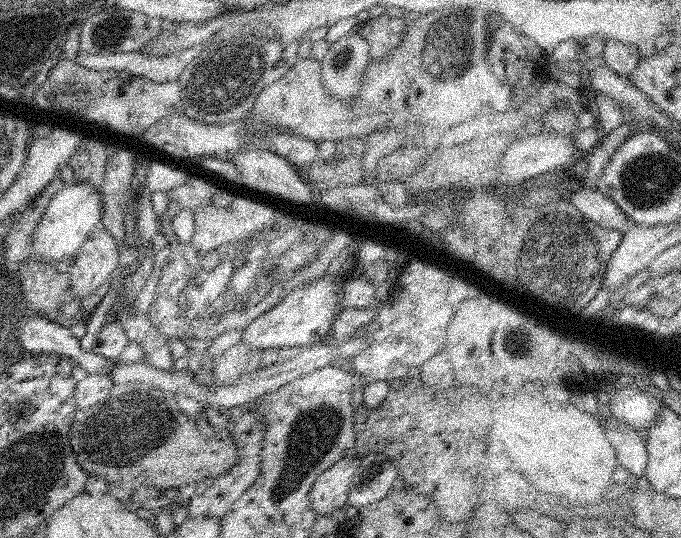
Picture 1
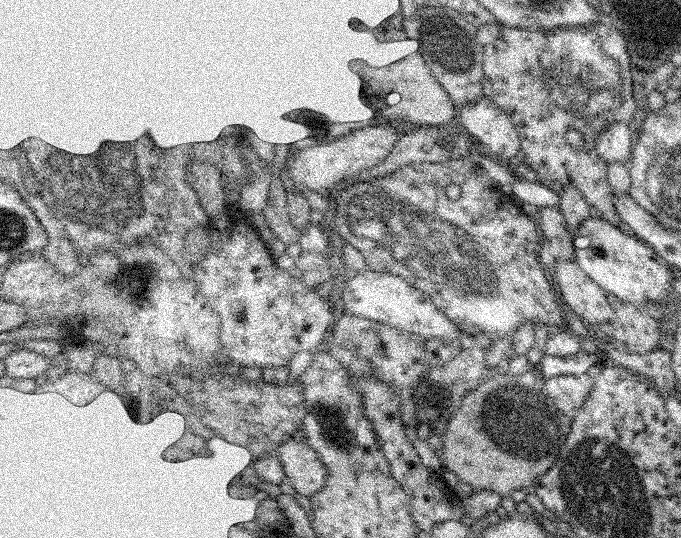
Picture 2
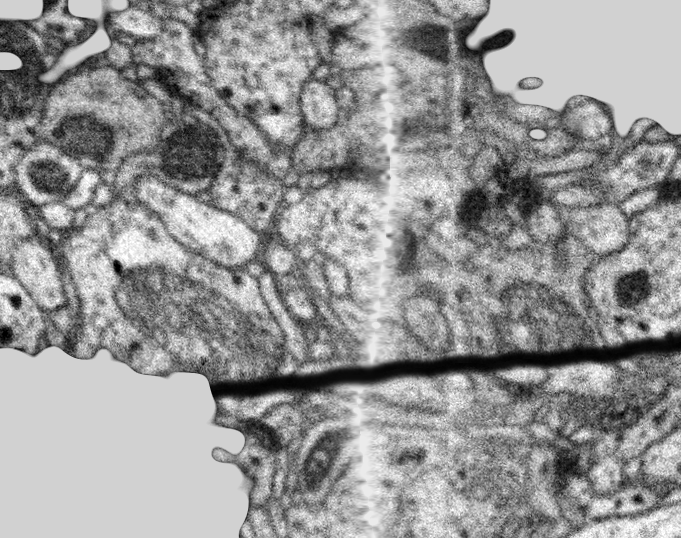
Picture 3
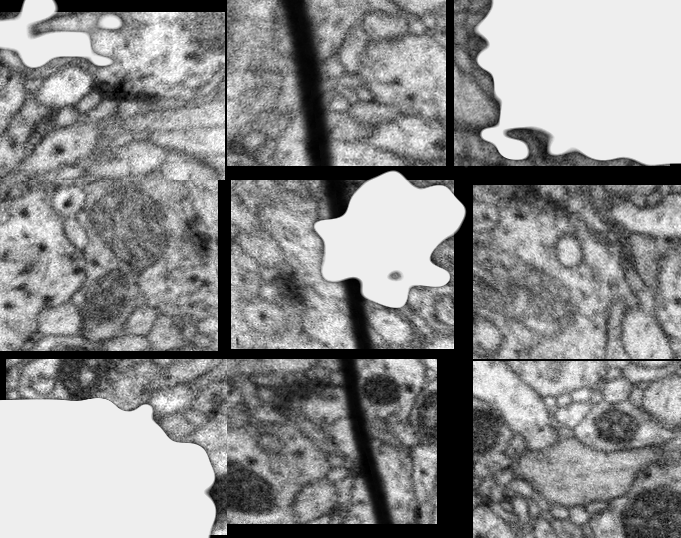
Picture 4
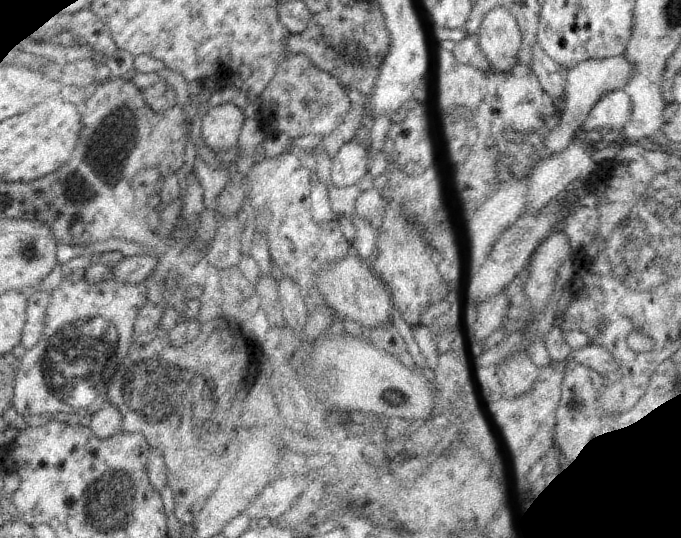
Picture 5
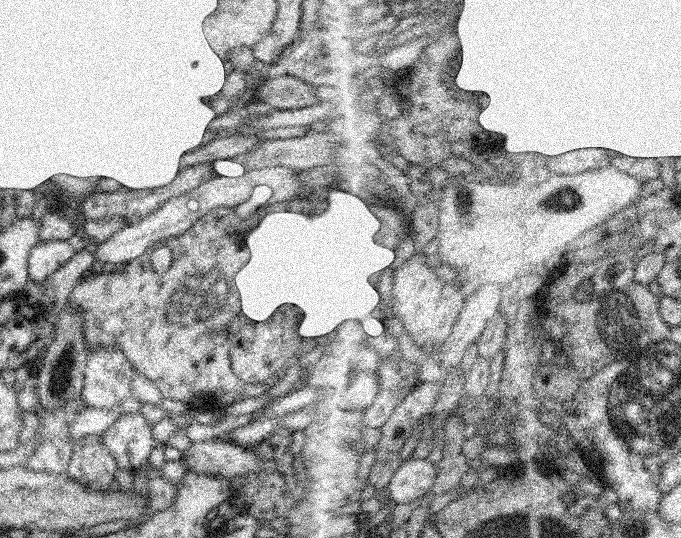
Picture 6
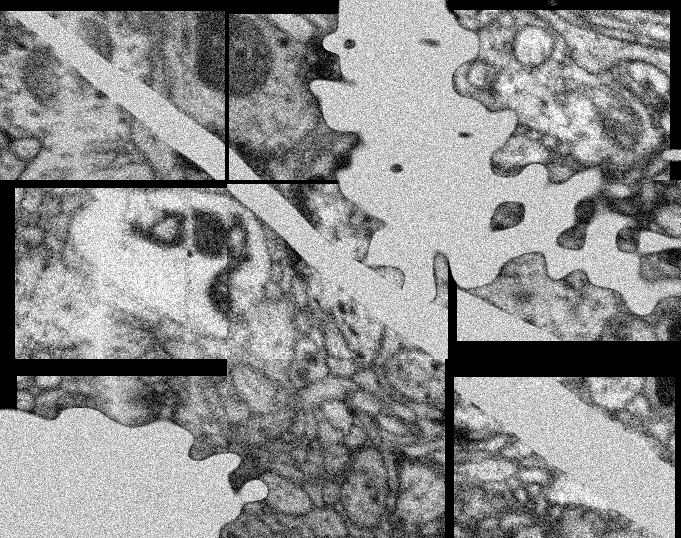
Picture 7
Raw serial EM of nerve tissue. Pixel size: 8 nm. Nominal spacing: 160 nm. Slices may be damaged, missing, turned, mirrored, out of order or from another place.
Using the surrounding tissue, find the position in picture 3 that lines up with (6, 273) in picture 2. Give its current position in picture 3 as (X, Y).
(622, 240)

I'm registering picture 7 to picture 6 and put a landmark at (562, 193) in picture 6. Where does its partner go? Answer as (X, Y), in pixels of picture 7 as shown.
(144, 214)

